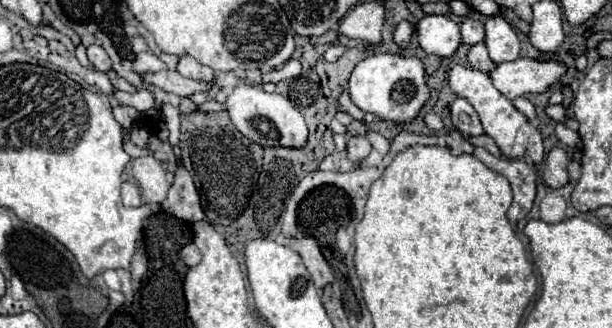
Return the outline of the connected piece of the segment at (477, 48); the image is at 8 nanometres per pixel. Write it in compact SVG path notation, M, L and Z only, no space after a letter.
M475 43L469 47L469 53L467 53L467 61L471 63L473 69L479 69L483 73L489 73L491 67L495 67L495 63L489 59L487 55L487 47L485 43Z

